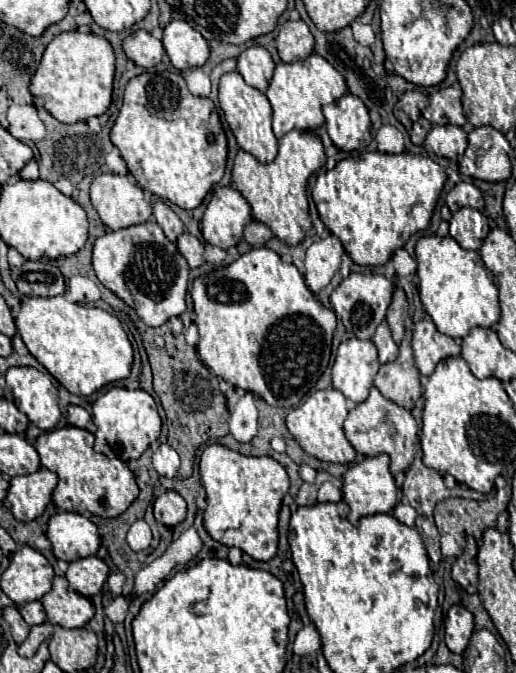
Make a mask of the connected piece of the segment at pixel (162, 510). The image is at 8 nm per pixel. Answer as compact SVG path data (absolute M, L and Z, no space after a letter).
M166 490L154 500L154 518L164 526L176 526L186 518L186 500L174 492Z

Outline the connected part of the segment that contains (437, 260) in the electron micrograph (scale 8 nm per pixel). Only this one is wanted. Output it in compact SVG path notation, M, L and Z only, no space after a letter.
M424 236L416 242L416 262L422 306L442 334L464 338L476 326L492 328L498 322L498 288L478 252L460 248L450 236Z

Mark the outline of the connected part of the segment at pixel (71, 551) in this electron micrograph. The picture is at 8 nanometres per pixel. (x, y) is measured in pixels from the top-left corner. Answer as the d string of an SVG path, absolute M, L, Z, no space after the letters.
M58 510L48 520L46 538L58 560L72 562L84 556L94 556L100 546L98 528L78 512Z

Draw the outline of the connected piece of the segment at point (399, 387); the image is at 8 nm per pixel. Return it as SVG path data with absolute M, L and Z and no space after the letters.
M406 332L402 338L398 358L380 366L374 378L374 386L382 392L384 398L400 404L406 410L412 410L416 402L422 398L420 374L414 364L410 346L410 332Z

